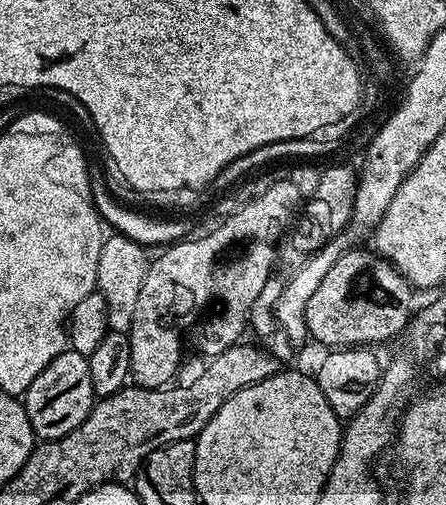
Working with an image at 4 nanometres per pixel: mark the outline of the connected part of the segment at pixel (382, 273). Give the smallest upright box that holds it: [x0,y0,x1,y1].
[305,250,413,349]

